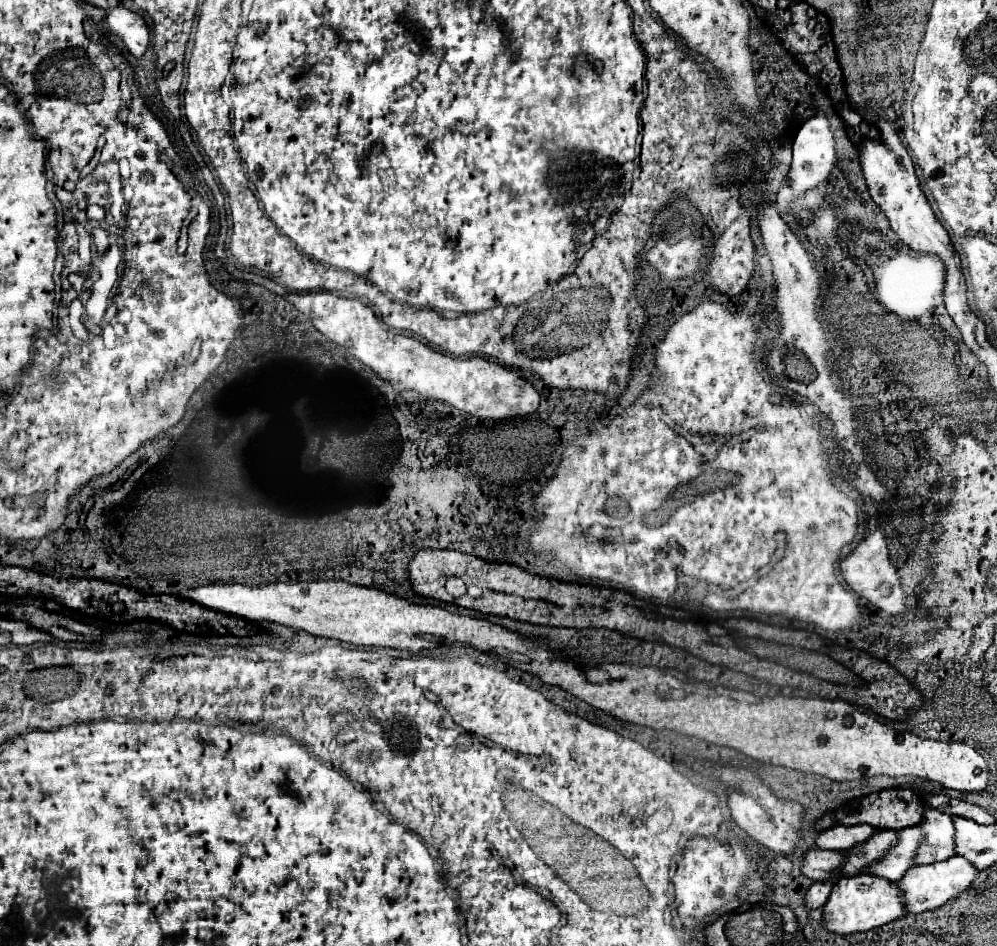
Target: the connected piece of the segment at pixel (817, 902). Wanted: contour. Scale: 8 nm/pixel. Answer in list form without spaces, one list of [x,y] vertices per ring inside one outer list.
[[[822,880],[822,882],[812,882],[806,890],[806,896],[804,896],[804,904],[810,908],[810,910],[816,910],[816,908],[822,908],[828,900],[828,894],[832,890],[834,882],[830,880]]]

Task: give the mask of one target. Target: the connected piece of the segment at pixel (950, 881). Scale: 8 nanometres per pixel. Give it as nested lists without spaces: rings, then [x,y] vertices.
[[[960,856],[948,858],[946,862],[914,866],[914,870],[906,872],[906,878],[898,880],[898,886],[902,886],[902,894],[906,894],[906,912],[920,914],[920,912],[940,908],[944,902],[948,902],[950,898],[956,898],[962,890],[966,890],[976,878],[976,874],[978,870],[966,858],[960,858]]]

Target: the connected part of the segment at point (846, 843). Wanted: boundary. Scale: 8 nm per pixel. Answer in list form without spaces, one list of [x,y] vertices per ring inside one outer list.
[[[856,824],[856,826],[832,826],[816,838],[818,848],[826,850],[848,850],[850,846],[866,842],[874,834],[872,826]]]

